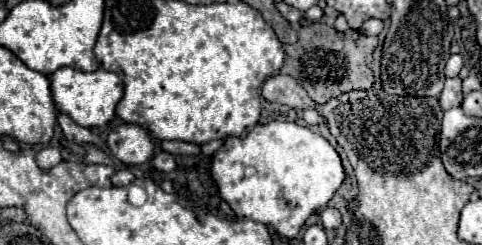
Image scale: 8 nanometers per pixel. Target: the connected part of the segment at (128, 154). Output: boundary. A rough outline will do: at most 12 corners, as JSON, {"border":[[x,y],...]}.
{"border":[[140,125],[108,133],[108,149],[124,165],[154,155],[154,139]]}

